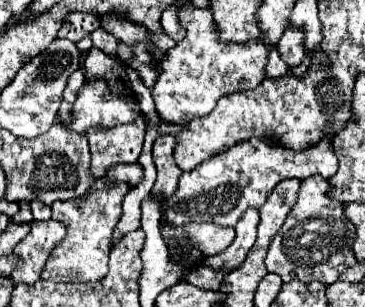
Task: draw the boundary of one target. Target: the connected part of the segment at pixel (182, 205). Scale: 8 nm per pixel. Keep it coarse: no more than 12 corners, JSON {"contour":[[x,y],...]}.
{"contour":[[330,137],[306,151],[258,139],[180,175],[174,227],[234,227],[280,181],[336,173]]}

